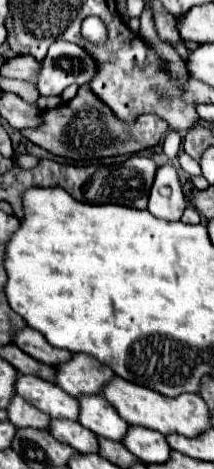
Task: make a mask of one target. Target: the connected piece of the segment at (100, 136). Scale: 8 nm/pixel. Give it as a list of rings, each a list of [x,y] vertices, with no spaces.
[[[81,86],[77,96],[71,102],[63,102],[57,108],[49,108],[41,112],[41,122],[39,128],[27,128],[21,130],[21,134],[45,148],[47,152],[69,158],[69,160],[87,160],[87,158],[105,158],[105,156],[121,156],[121,154],[135,154],[145,148],[157,146],[161,138],[167,132],[167,122],[159,116],[143,114],[135,124],[123,124],[115,114],[111,114],[111,108],[99,100],[91,92],[89,86]]]

